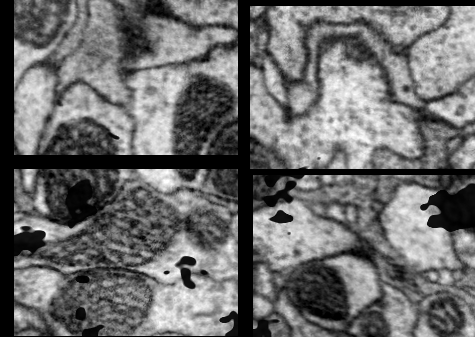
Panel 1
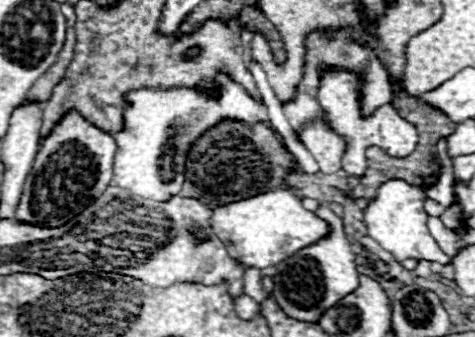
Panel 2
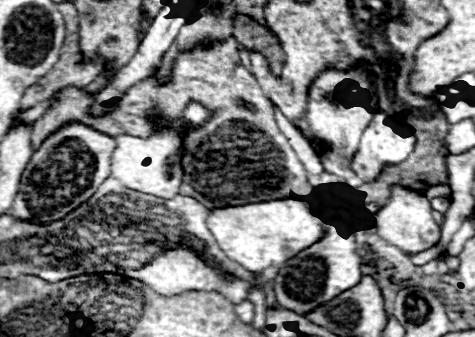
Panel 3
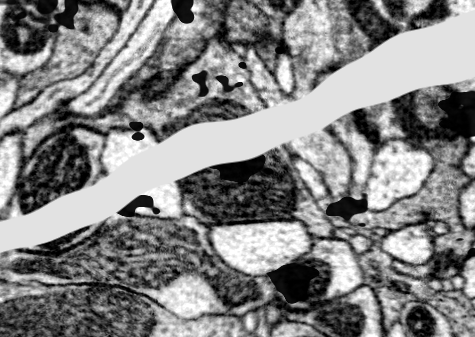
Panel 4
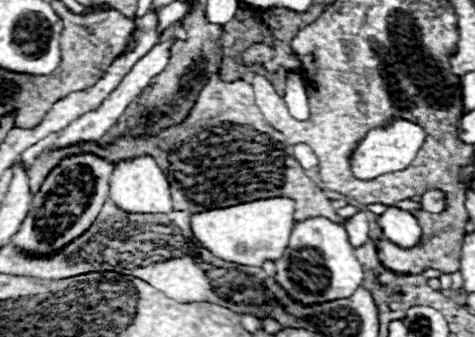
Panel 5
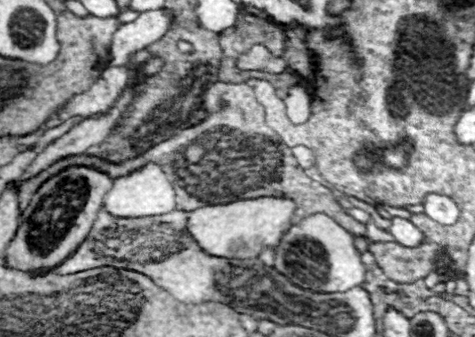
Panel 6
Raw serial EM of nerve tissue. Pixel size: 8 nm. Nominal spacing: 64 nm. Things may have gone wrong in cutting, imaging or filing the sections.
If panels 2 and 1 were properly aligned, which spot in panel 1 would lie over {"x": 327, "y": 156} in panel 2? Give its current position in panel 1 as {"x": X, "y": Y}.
{"x": 335, "y": 161}

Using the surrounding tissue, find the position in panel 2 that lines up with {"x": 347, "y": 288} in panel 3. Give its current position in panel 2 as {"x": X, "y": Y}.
{"x": 346, "y": 291}

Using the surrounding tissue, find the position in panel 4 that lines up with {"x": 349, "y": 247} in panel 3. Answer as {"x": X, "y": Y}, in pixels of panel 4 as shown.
{"x": 349, "y": 258}

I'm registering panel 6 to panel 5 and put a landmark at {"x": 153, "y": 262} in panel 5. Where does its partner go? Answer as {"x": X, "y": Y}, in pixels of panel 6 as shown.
{"x": 154, "y": 259}

